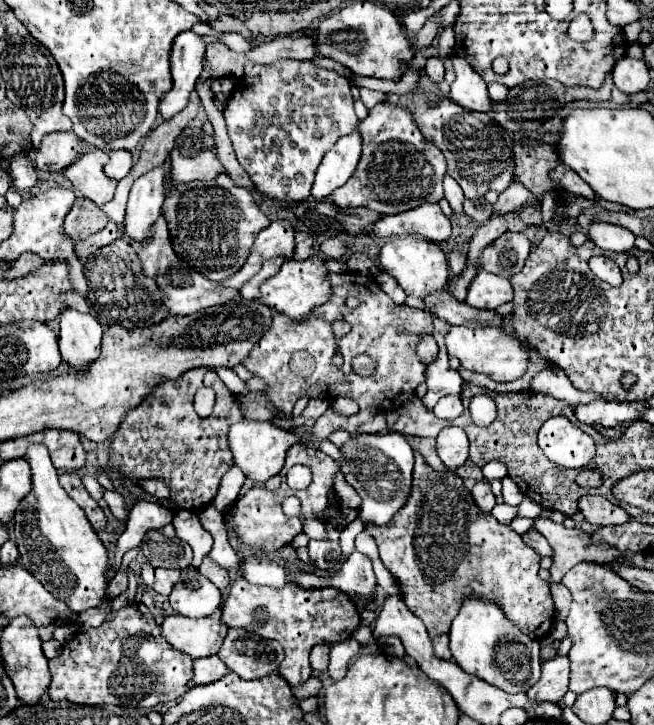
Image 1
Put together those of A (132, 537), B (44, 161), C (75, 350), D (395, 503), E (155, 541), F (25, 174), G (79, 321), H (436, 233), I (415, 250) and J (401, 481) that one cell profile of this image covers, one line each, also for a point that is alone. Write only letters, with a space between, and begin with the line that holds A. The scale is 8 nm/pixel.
A
B
C G
D J
E
F
H
I

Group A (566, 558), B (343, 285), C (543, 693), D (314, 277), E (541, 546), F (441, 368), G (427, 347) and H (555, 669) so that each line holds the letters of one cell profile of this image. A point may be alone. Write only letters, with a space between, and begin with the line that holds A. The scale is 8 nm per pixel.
A
B
C H
D
E
F
G

